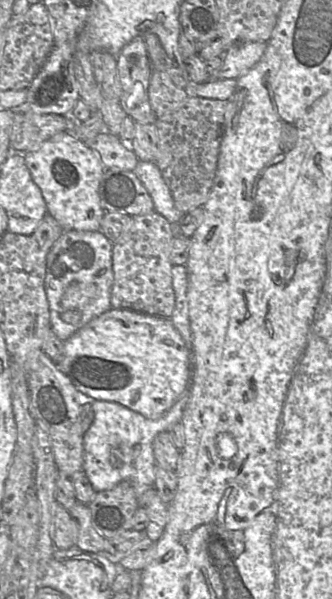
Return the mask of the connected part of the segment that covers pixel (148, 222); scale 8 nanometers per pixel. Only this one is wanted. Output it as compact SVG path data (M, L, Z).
M156 211L132 216L128 231L112 243L113 285L111 306L170 318L175 307L170 260L173 239L171 224Z

